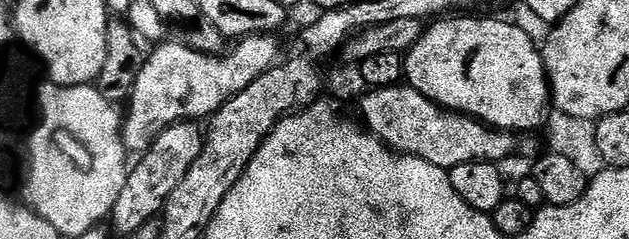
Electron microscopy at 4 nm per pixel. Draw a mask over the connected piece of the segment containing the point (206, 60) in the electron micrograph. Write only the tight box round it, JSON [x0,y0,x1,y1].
[118,34,282,156]

